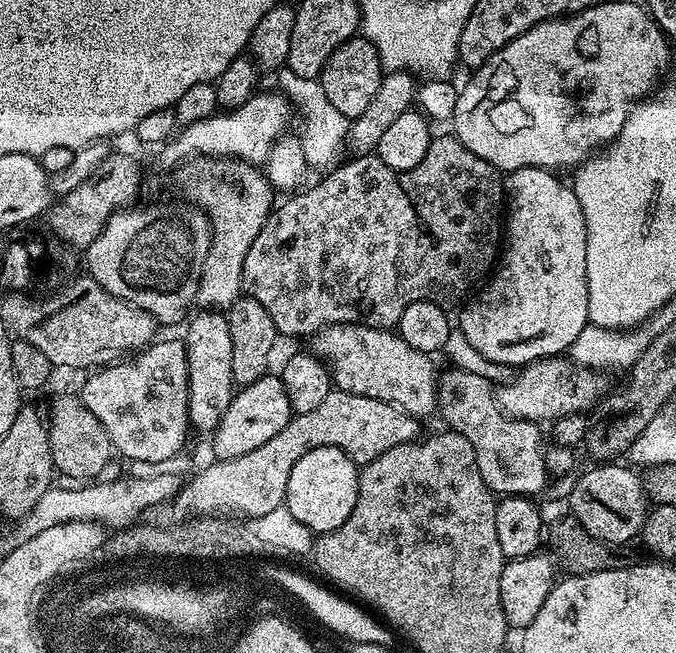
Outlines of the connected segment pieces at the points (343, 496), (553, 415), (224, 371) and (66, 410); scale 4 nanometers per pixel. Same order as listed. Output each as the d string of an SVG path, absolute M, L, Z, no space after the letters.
M322 446L318 450L302 454L302 458L294 462L288 475L284 504L288 513L309 532L332 532L342 526L346 518L350 518L354 502L358 502L359 481L360 468L346 453L334 446Z
M560 356L534 360L521 372L524 373L513 375L498 392L500 407L517 420L555 422L560 416L579 416L595 409L606 392L605 377L601 373L580 368L571 359Z
M200 310L187 321L188 340L188 423L193 429L212 434L234 395L232 343L228 317L220 310Z
M64 392L52 400L52 405L46 408L48 421L48 437L50 438L50 454L52 466L57 473L68 472L69 481L92 482L102 471L102 468L111 463L114 458L114 449L106 430L102 430L102 422L86 410L79 395Z

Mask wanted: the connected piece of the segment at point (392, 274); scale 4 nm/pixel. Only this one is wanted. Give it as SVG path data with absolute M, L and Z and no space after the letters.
M433 135L430 146L426 150L426 158L422 158L418 166L405 172L386 166L386 162L382 162L375 154L349 159L349 164L341 163L333 167L325 175L329 176L325 180L318 181L309 192L301 191L293 195L293 200L286 201L281 208L279 205L269 214L262 230L258 230L258 238L254 238L254 242L250 242L250 250L246 250L246 262L242 266L242 288L247 295L262 302L263 309L266 310L266 314L270 314L281 337L308 338L319 332L321 328L328 328L332 324L362 323L370 328L392 330L399 325L402 310L406 310L410 302L425 300L441 306L456 303L459 305L465 299L463 296L471 290L472 284L479 285L493 271L498 260L498 245L502 240L502 205L506 200L501 173L490 162L478 158L478 154L466 150L466 146L462 146L462 142L457 140L455 135L447 135Z

